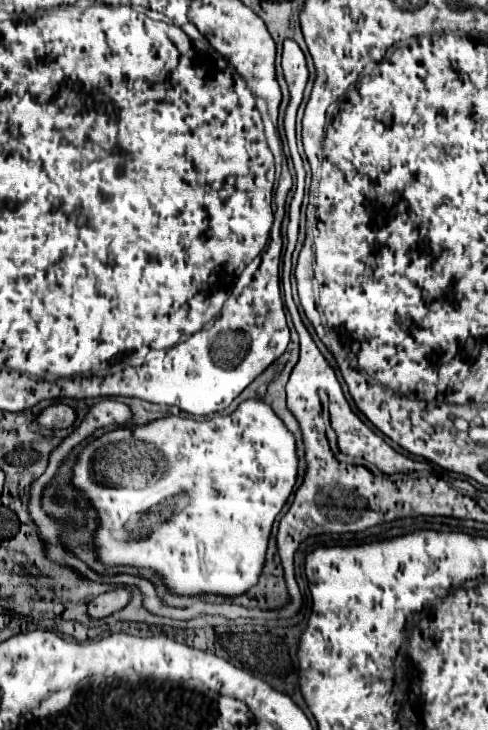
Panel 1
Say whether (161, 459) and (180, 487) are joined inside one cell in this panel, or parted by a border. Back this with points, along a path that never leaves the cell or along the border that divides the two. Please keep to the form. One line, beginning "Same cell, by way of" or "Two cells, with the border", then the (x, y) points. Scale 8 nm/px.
Same cell, by way of (175, 475)

